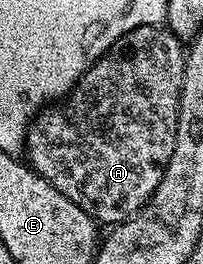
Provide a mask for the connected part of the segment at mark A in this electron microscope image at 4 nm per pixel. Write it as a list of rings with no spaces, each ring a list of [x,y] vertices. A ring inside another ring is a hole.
[[[166,26],[138,27],[125,33],[100,59],[88,67],[85,74],[79,78],[78,84],[71,90],[70,95],[66,96],[58,105],[51,105],[40,111],[32,119],[31,126],[27,128],[25,140],[26,162],[41,177],[45,177],[45,181],[49,181],[49,185],[53,185],[53,189],[57,189],[65,197],[69,197],[69,201],[73,201],[73,205],[85,209],[85,213],[92,219],[100,224],[107,223],[106,225],[123,223],[129,216],[137,213],[146,205],[165,173],[165,165],[169,161],[169,157],[173,157],[173,149],[177,141],[177,113],[181,101],[184,58],[184,44],[173,32],[167,30]]]

